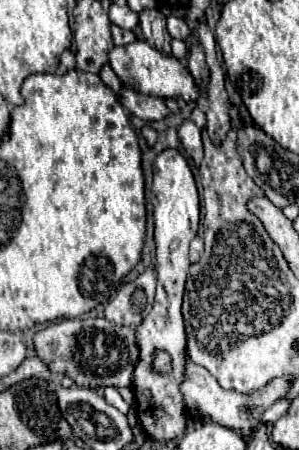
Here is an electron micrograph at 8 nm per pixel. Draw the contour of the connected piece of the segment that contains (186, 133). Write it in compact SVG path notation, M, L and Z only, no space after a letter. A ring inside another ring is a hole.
M184 120L182 126L178 128L178 136L180 136L180 142L182 142L186 154L196 164L200 164L204 158L204 148L202 148L202 136L200 136L200 130L196 128L196 124L192 120Z

